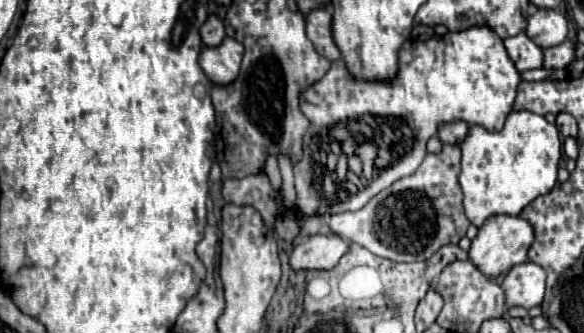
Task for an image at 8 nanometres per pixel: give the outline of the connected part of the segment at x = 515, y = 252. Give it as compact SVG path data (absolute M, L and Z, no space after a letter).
M492 216L484 222L484 226L478 230L478 236L472 240L472 248L468 252L470 262L486 276L500 276L508 272L512 266L522 264L528 260L528 250L534 242L534 228L528 220L520 216Z

